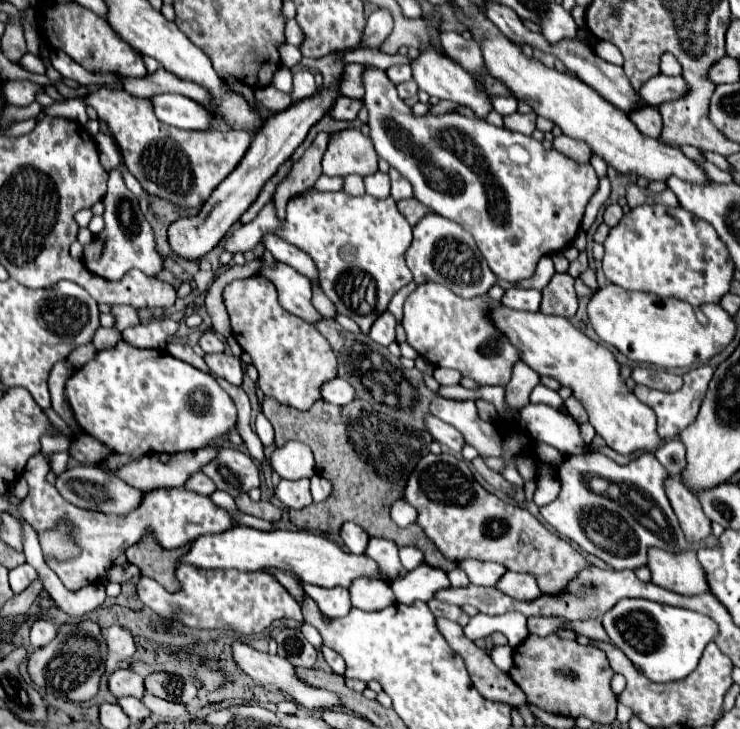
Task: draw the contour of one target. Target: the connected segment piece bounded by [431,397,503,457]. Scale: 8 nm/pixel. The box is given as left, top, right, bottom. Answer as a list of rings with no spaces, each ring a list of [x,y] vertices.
[[[435,397],[431,403],[431,413],[441,421],[457,427],[465,441],[473,445],[481,457],[501,457],[501,433],[491,421],[483,421],[477,415],[473,401],[449,401]]]

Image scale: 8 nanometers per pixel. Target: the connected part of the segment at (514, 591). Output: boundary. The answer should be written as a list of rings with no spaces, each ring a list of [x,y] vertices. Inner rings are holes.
[[[507,571],[493,587],[499,589],[501,593],[507,593],[509,597],[517,601],[533,601],[535,597],[541,595],[535,577],[527,573],[509,573]]]

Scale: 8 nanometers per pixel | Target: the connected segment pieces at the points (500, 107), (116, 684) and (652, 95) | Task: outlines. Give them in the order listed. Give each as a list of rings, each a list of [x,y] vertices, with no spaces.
[[[493,97],[493,107],[499,115],[509,115],[517,111],[517,99],[515,97]]]
[[[115,669],[109,679],[107,679],[109,691],[119,699],[119,697],[143,697],[143,679],[141,675],[133,673],[131,669]]]
[[[655,75],[639,89],[639,97],[651,107],[659,107],[665,101],[679,99],[683,93],[687,93],[685,79],[667,75]]]

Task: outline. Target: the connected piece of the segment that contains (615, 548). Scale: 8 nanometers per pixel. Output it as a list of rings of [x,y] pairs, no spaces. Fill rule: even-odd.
[[[589,451],[585,455],[571,455],[565,457],[563,465],[557,471],[557,477],[561,481],[561,493],[553,503],[539,509],[541,517],[559,535],[577,543],[583,551],[599,557],[611,569],[621,571],[647,565],[647,549],[651,547],[679,553],[719,545],[719,539],[715,535],[701,543],[691,543],[685,539],[663,489],[663,477],[669,477],[669,473],[651,453],[643,453],[627,465],[617,465],[613,459],[597,451]],[[587,473],[617,483],[621,487],[621,499],[611,501],[605,495],[591,493],[583,481]]]

